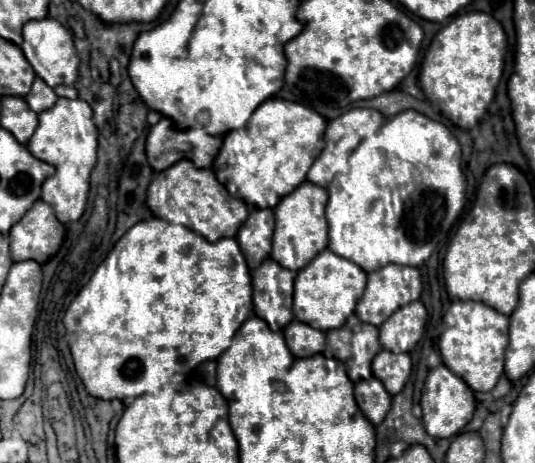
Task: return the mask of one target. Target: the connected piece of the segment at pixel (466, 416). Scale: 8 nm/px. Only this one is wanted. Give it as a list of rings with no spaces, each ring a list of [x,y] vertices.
[[[440,364],[440,366],[432,368],[426,378],[420,406],[424,412],[422,422],[424,422],[426,432],[434,438],[452,438],[472,420],[476,400],[474,400],[474,392],[468,388],[468,384],[460,376],[456,376],[452,370],[448,370],[444,364]]]

